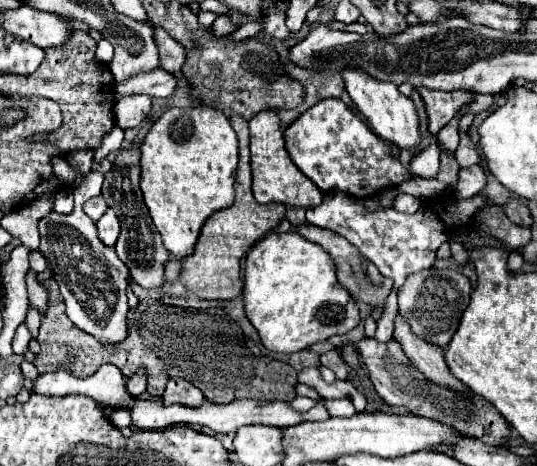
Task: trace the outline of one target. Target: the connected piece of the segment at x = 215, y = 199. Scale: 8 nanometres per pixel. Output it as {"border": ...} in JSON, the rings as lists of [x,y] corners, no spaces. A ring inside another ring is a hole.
{"border":[[[210,106],[194,108],[172,108],[150,128],[142,144],[142,180],[140,188],[144,192],[144,202],[148,206],[150,218],[158,228],[164,248],[182,260],[194,252],[196,240],[202,232],[204,222],[218,210],[234,204],[234,180],[238,166],[238,138],[230,126],[228,116],[222,110]]]}

